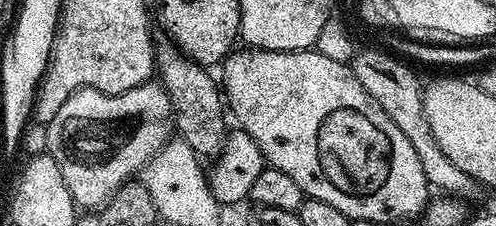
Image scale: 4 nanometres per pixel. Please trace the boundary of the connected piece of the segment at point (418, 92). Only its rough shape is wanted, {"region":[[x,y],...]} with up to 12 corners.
{"region":[[355,51],[360,86],[400,126],[431,189],[468,202],[478,181],[436,146],[405,59]]}

